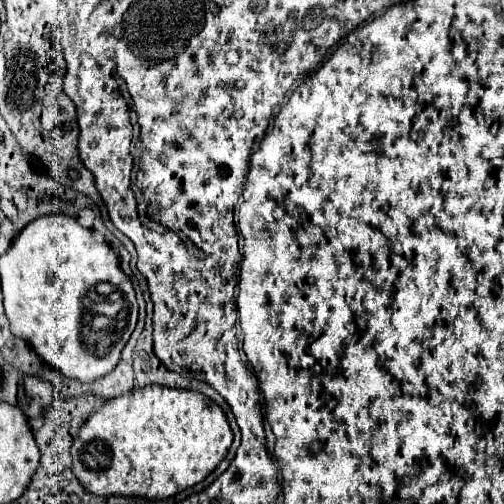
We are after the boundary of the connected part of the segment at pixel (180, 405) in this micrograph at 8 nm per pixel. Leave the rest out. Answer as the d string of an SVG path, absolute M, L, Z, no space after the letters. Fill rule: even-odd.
M145 385L125 395L107 399L79 429L73 445L73 473L83 489L93 495L125 495L145 499L165 499L195 483L203 481L225 457L231 447L233 433L223 409L199 391L171 389L163 385Z

